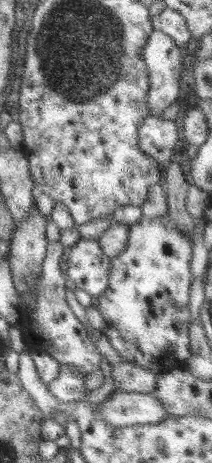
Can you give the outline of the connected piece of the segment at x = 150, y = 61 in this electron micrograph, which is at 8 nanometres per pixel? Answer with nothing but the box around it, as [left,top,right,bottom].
[141,28,184,117]

